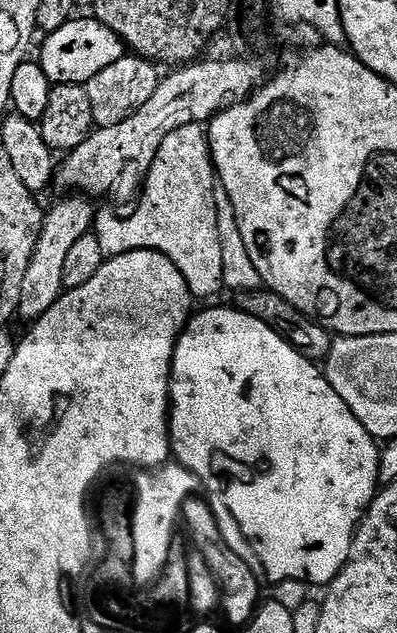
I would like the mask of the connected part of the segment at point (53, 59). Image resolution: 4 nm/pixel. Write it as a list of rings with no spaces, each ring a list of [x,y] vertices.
[[[92,16],[80,20],[79,18],[73,18],[62,25],[61,28],[56,29],[54,33],[45,35],[43,40],[38,61],[53,85],[85,85],[102,68],[109,67],[110,64],[116,63],[117,60],[124,56],[124,46],[120,38],[112,29],[106,28]]]

